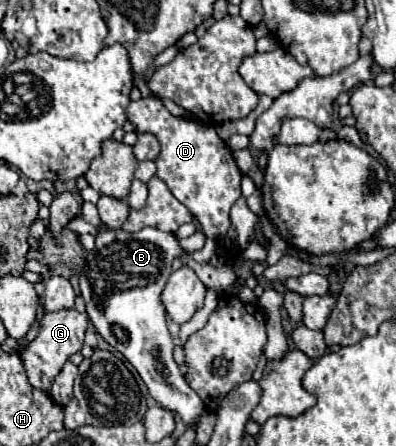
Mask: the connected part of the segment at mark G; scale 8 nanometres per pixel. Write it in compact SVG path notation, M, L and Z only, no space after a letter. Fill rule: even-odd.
M63 309L63 311L55 311L55 313L45 313L39 319L37 337L31 343L27 343L27 347L21 353L21 359L23 359L23 365L25 365L25 375L27 375L29 383L35 389L39 389L43 393L49 393L55 375L63 369L63 365L69 361L69 357L73 353L81 351L87 325L89 325L87 315L83 315L83 313L75 311L75 309Z

